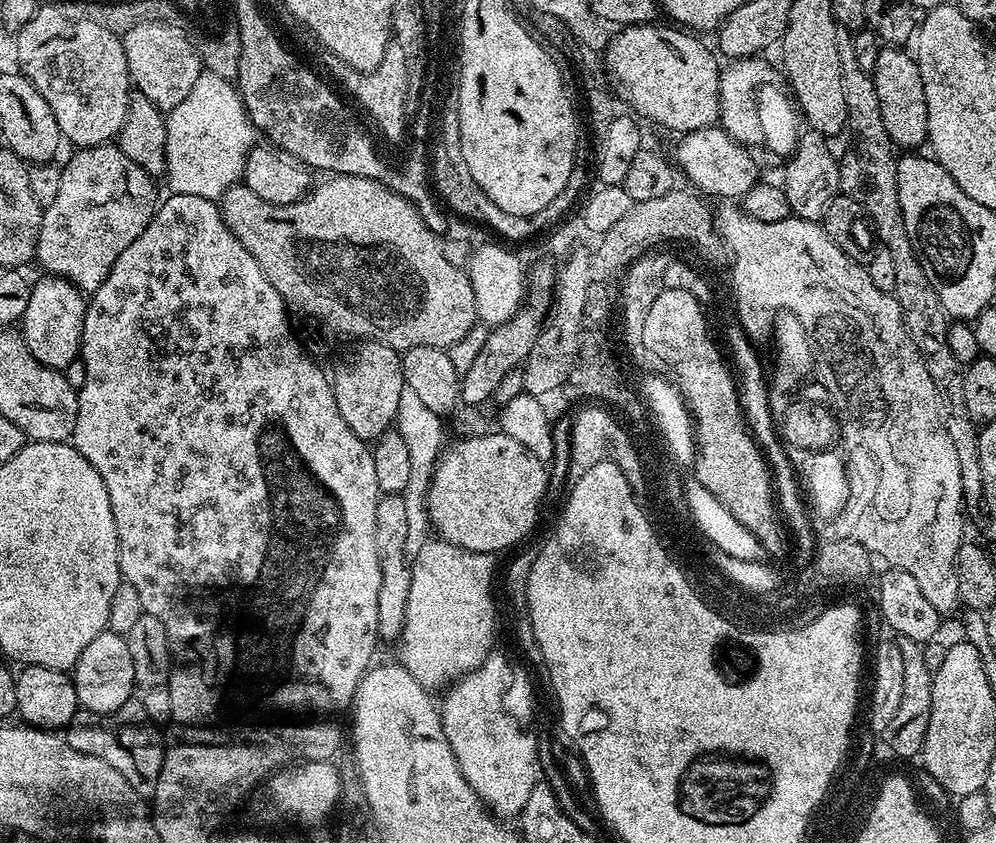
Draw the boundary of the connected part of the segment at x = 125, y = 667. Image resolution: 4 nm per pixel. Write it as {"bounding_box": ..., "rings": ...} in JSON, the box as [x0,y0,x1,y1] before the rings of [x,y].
{"bounding_box":[70,631,136,714],"rings":[[[104,631],[78,654],[78,662],[70,669],[77,705],[86,712],[107,714],[118,710],[127,700],[133,699],[136,679],[134,661],[130,658],[127,639],[116,632]]]}

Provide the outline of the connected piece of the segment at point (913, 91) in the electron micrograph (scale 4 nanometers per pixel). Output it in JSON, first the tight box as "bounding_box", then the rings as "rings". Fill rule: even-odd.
{"bounding_box":[871,46,928,150],"rings":[[[900,46],[881,47],[878,54],[878,66],[871,72],[874,86],[878,90],[878,106],[882,110],[882,126],[886,126],[886,134],[892,140],[893,145],[900,150],[916,150],[928,138],[928,111],[926,110],[926,90],[922,86],[920,68],[916,65],[915,55]]]}

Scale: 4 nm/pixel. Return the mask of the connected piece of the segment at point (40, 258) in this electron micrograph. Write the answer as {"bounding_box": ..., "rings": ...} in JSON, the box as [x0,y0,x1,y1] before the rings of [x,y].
{"bounding_box":[35,143,158,294],"rings":[[[115,143],[99,144],[93,148],[76,148],[60,169],[62,183],[58,186],[58,195],[48,208],[43,209],[44,217],[38,234],[35,263],[44,267],[45,273],[62,276],[74,287],[85,294],[91,294],[106,282],[118,254],[146,230],[158,207],[156,196],[157,181],[138,162],[130,162],[126,154]]]}

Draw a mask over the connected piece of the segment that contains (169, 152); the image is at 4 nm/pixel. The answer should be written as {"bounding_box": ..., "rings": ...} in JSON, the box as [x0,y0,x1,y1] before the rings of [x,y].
{"bounding_box":[164,70,258,201],"rings":[[[207,70],[201,71],[198,82],[194,82],[194,90],[190,90],[190,94],[186,94],[186,98],[182,98],[182,102],[178,102],[178,106],[174,106],[174,110],[167,113],[164,125],[166,126],[166,166],[164,171],[169,188],[167,191],[172,194],[198,194],[198,198],[207,200],[219,201],[224,193],[243,177],[246,158],[258,140],[258,133],[252,127],[252,121],[248,119],[248,112],[244,108],[244,101],[240,98],[237,85],[226,78],[218,78],[218,74]]]}

